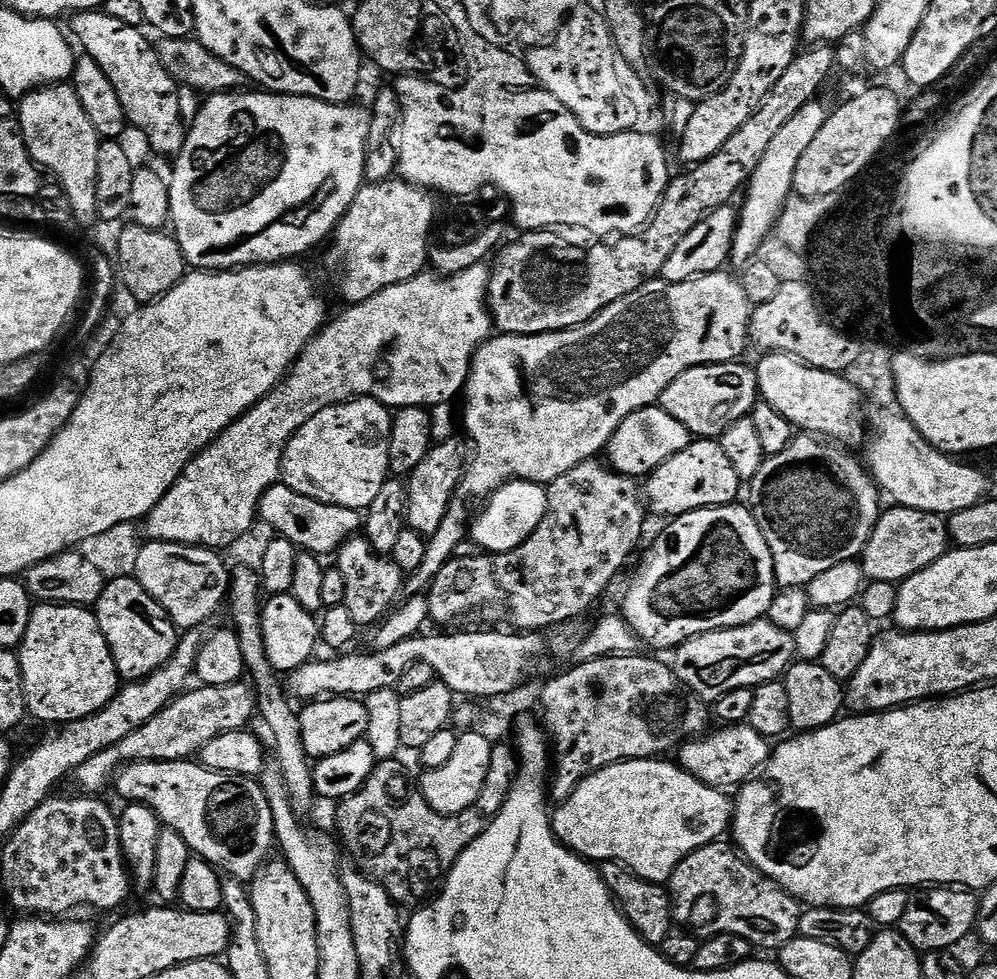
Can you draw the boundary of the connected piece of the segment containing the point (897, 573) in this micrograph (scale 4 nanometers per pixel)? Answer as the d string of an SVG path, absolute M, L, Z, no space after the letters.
M899 506L885 507L862 553L862 567L869 581L890 582L897 586L906 578L926 570L950 550L948 521L937 512L923 512Z

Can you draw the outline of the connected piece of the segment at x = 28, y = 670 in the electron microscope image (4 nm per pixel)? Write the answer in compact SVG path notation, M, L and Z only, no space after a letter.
M37 603L32 609L24 639L18 645L18 655L27 715L44 724L63 726L92 716L105 708L122 687L116 663L110 654L110 646L96 621L96 613L84 606Z

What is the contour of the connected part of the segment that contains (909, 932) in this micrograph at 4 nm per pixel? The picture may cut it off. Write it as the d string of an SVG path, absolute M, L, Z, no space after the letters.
M928 886L910 895L910 906L902 914L898 931L909 940L917 952L943 952L955 949L959 940L975 929L980 915L980 900L975 891L963 886Z

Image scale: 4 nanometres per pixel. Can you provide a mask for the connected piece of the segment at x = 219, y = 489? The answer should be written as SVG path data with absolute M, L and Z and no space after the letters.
M487 263L475 264L453 276L441 276L435 271L425 270L420 275L414 277L413 280L407 280L398 286L390 286L386 290L374 294L374 298L366 298L366 302L345 307L343 309L345 312L341 316L333 315L325 323L324 327L321 328L317 336L304 347L300 357L289 368L288 375L277 384L274 391L266 394L266 398L258 401L242 418L235 420L210 447L203 448L189 462L184 473L174 482L174 486L160 499L158 506L154 506L154 510L148 512L146 519L143 521L142 527L148 531L148 534L146 534L147 539L161 540L171 544L194 544L213 550L225 550L224 548L230 547L235 540L242 539L251 530L252 523L257 523L260 499L264 497L266 490L273 488L280 480L280 463L290 438L294 438L294 434L298 429L306 426L306 422L310 422L310 418L314 418L314 414L322 414L322 410L326 410L330 406L346 404L349 400L355 400L361 396L368 396L379 404L383 404L389 410L399 410L402 408L426 408L431 410L439 404L453 403L457 399L455 396L459 397L464 391L464 383L467 380L467 372L472 365L474 354L490 339L494 332L494 321L491 312L488 311L489 275L490 268Z

